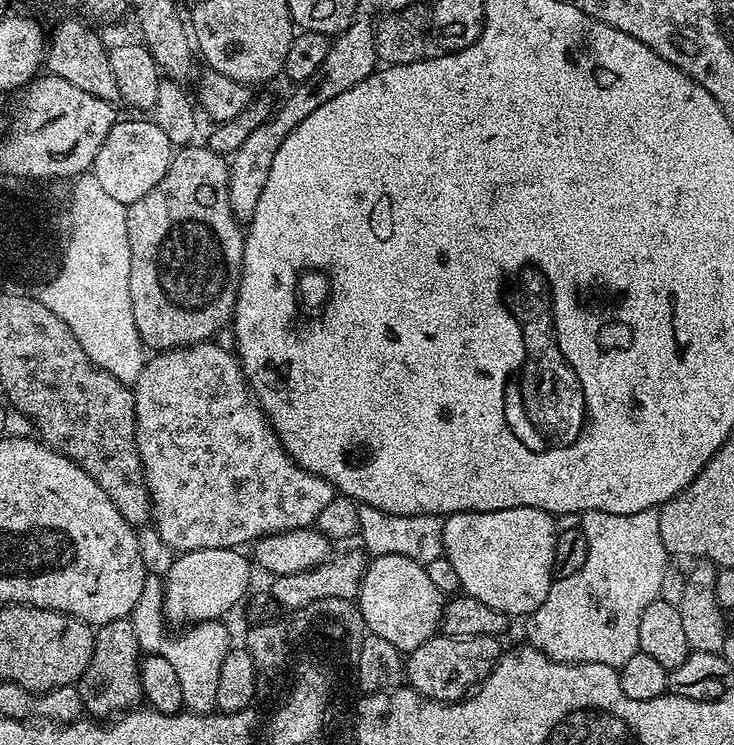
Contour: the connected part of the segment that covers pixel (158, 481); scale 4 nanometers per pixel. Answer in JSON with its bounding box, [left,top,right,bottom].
[134,342,338,554]

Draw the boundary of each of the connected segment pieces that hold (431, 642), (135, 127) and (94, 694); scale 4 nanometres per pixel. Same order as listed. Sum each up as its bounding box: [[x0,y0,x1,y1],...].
[[406,634,502,704],[90,118,174,204],[76,619,143,718]]

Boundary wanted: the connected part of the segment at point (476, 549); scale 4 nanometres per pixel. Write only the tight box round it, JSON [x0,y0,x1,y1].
[443,508,557,618]

